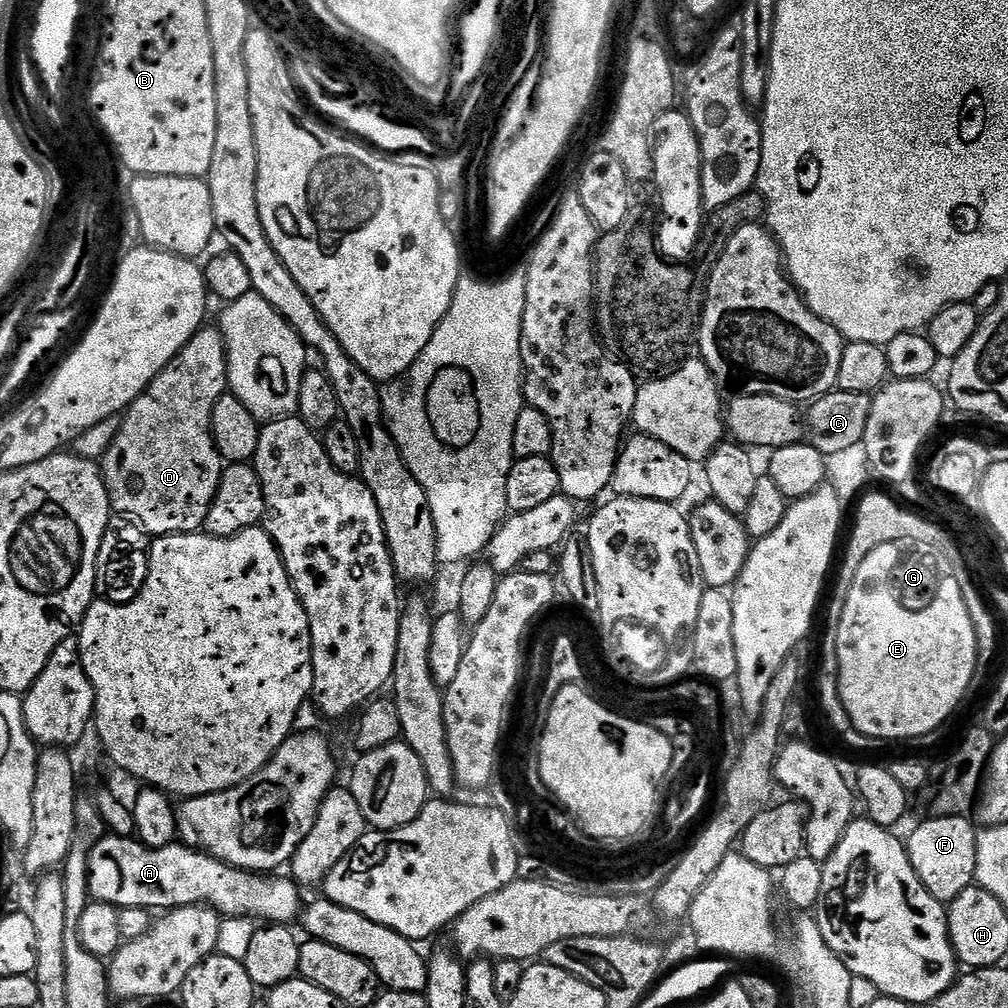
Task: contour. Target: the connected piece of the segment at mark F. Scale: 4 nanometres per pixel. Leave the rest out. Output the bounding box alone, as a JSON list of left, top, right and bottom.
[906,815,978,902]

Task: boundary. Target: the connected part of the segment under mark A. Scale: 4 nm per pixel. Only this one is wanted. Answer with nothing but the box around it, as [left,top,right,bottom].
[88,834,302,925]

